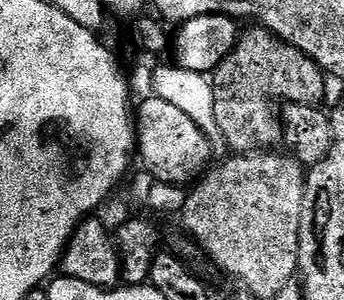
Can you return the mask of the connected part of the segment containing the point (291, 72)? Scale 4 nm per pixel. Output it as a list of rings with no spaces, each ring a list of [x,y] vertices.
[[[257,25],[244,30],[237,36],[236,44],[231,53],[224,57],[218,67],[210,75],[210,89],[212,93],[212,118],[214,125],[225,145],[233,154],[255,154],[271,148],[275,137],[278,137],[278,123],[274,121],[274,107],[272,104],[314,105],[321,106],[326,95],[326,77],[323,70],[300,49],[278,40],[269,32]]]

